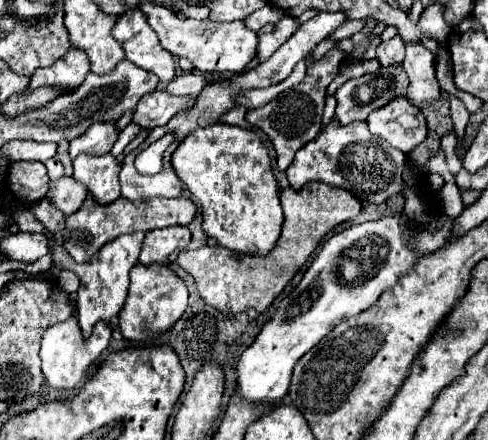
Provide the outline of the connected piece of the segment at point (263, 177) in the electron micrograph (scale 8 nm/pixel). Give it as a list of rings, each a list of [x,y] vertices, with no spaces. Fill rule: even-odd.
[[[222,122],[196,128],[174,150],[172,168],[192,198],[202,204],[202,228],[220,246],[252,256],[266,254],[274,248],[284,214],[268,148],[254,130]]]

